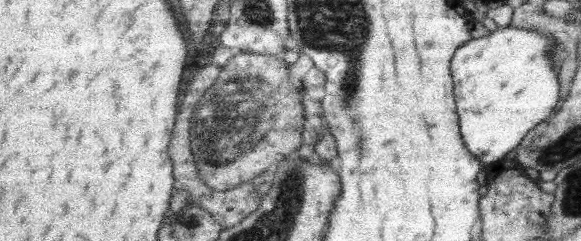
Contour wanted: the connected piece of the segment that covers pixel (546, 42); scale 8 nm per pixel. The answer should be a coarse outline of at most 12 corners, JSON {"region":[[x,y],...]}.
{"region":[[510,26],[453,60],[461,131],[491,165],[560,100],[560,42]]}

